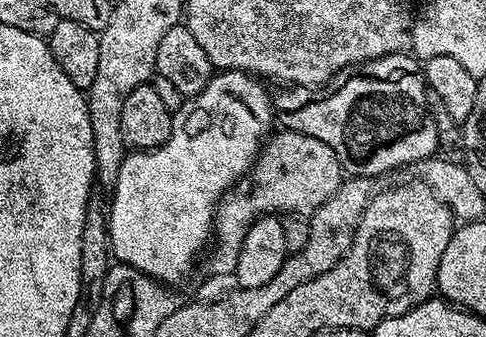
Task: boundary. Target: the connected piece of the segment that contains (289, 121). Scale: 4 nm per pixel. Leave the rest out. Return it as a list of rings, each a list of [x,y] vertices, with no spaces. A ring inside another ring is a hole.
[[[388,54],[367,60],[360,70],[350,74],[355,76],[339,79],[330,96],[318,96],[302,104],[303,89],[279,87],[279,92],[273,93],[272,107],[283,129],[320,138],[324,146],[332,146],[347,177],[382,176],[405,164],[414,166],[419,160],[429,160],[438,152],[436,122],[428,114],[423,72],[423,65],[413,55]]]

